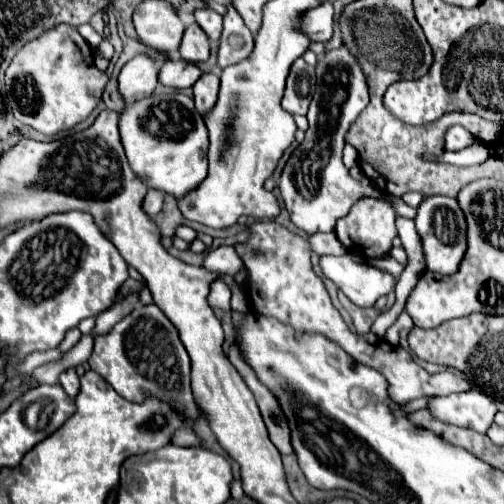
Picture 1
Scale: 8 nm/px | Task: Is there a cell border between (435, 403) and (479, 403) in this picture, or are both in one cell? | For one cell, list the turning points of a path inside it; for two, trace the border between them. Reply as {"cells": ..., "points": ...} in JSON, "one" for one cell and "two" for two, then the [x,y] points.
{"cells":"one","points":[[457,403]]}

